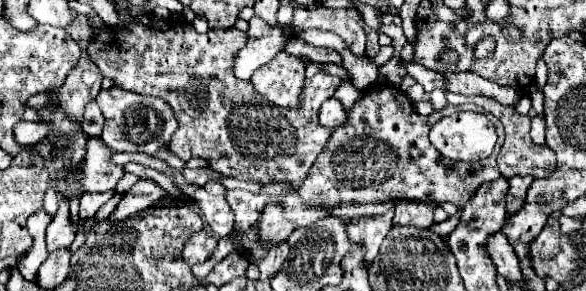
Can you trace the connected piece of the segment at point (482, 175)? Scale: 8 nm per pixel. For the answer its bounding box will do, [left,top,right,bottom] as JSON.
[259,86,505,244]

